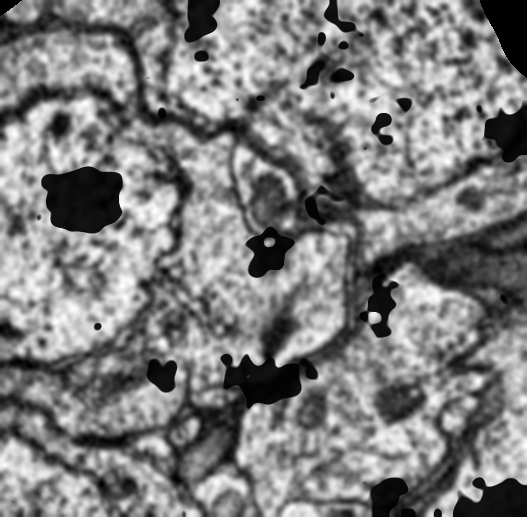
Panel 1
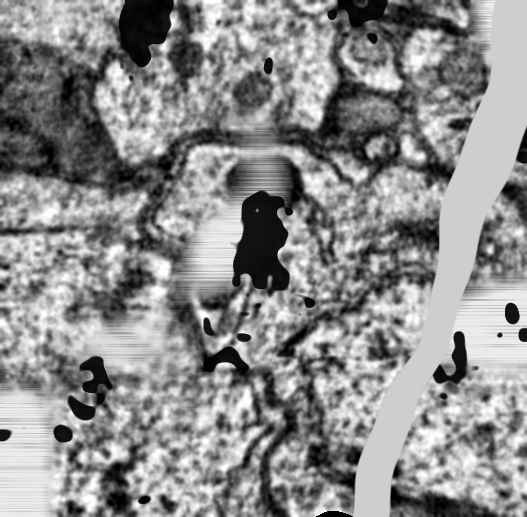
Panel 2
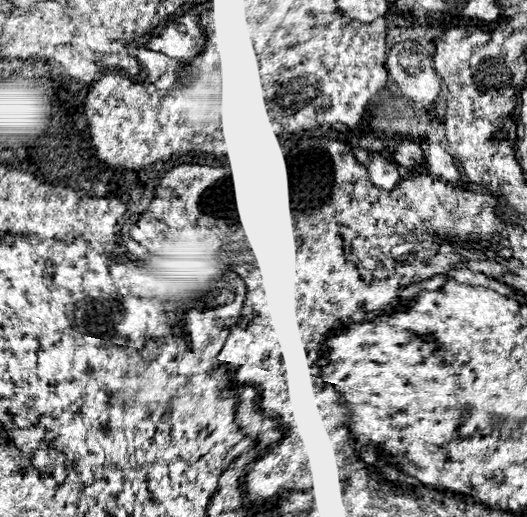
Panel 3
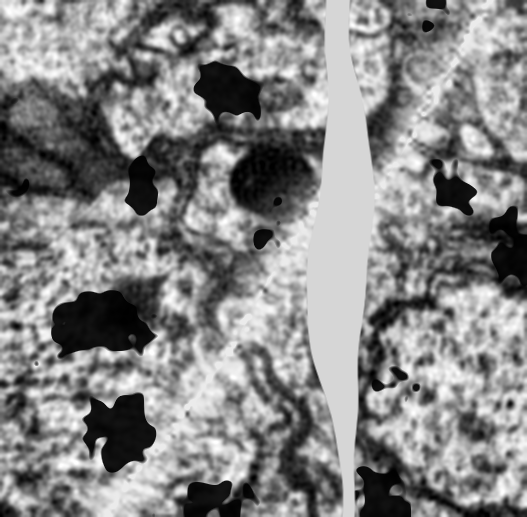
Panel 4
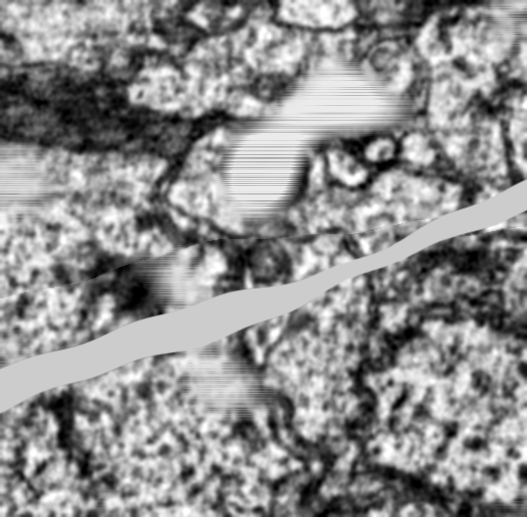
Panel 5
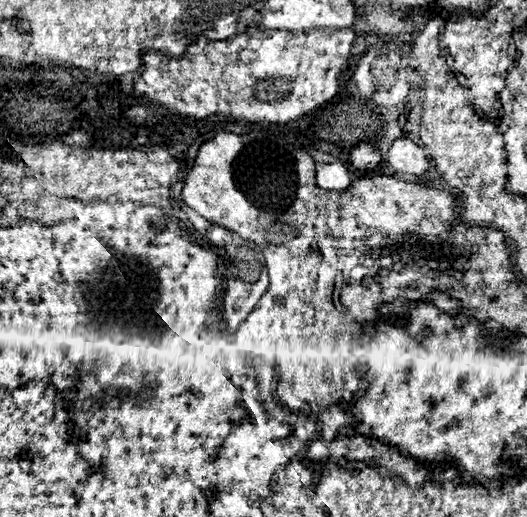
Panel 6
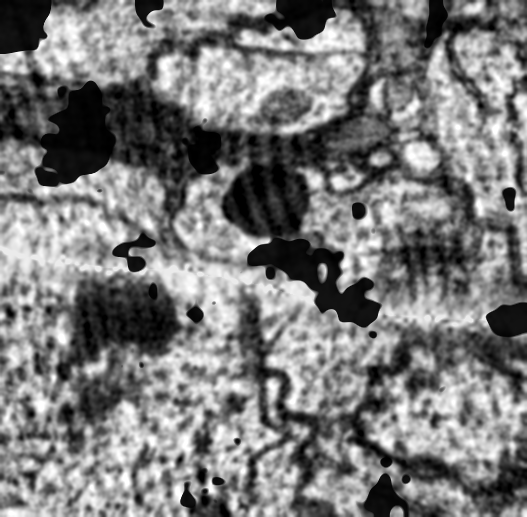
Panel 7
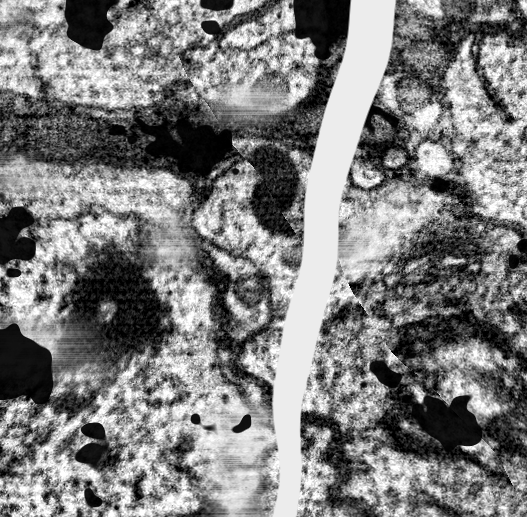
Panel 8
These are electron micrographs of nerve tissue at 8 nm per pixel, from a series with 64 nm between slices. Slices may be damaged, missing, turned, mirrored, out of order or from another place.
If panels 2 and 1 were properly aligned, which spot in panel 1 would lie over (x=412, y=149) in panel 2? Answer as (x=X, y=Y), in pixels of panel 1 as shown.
(x=157, y=444)

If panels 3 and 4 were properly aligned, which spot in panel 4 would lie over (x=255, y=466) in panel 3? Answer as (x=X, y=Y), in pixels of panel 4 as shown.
(x=290, y=447)

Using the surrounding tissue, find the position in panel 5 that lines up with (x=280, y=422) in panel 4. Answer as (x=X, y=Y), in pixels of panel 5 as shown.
(x=294, y=471)

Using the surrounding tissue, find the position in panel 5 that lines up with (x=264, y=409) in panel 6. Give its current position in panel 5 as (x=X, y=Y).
(x=281, y=442)

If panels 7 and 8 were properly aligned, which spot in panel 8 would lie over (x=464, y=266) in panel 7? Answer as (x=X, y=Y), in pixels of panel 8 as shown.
(x=477, y=252)

